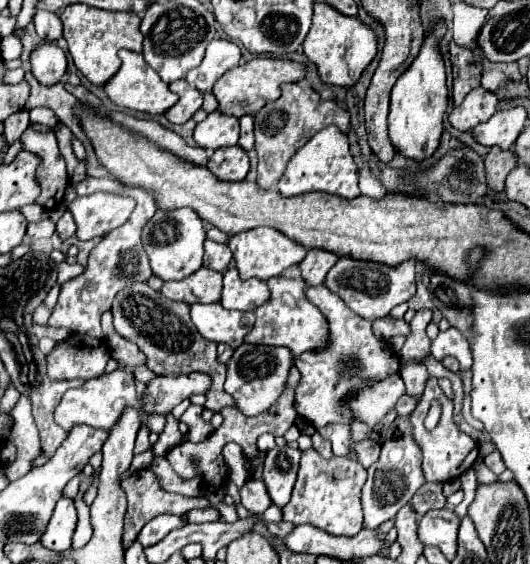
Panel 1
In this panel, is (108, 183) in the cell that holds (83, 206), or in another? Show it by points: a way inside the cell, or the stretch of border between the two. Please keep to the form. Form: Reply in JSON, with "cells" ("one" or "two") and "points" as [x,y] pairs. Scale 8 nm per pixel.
{"cells":"two","points":[[78,197],[90,196],[91,194],[95,194],[95,192],[108,192],[134,198],[136,200],[136,208],[134,209],[134,212],[129,218]]}

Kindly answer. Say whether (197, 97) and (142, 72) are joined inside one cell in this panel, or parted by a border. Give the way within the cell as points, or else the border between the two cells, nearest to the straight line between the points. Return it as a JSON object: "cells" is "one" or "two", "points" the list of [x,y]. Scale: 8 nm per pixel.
{"cells":"two","points":[[164,114],[169,108],[172,108],[179,101],[179,97],[169,88],[169,85]]}

